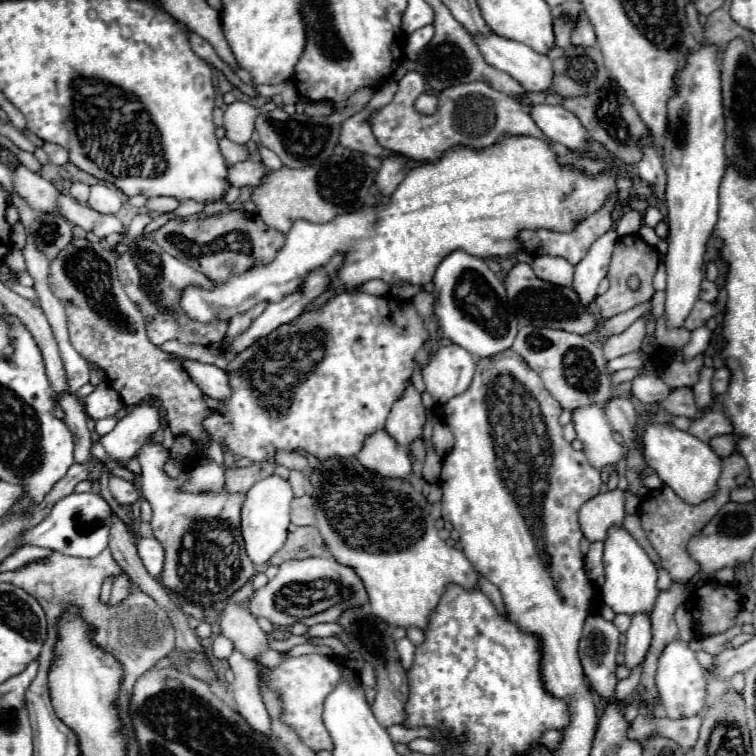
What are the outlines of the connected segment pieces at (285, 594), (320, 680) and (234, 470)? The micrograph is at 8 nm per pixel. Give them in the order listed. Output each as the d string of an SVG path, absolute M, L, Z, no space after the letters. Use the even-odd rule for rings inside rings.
M307 557L281 563L277 575L253 593L249 611L253 617L267 617L275 627L291 627L295 623L329 623L335 621L343 609L363 603L367 603L367 591L353 569L339 565L335 559Z
M301 655L301 657L285 657L285 661L271 669L271 681L275 681L275 689L283 693L283 721L291 725L299 737L303 737L303 743L315 751L327 749L331 751L331 737L323 725L321 713L323 713L323 701L331 689L339 683L339 665L341 661L333 657L323 655Z
M223 447L223 465L225 465L225 485L227 489L231 489L231 493L245 493L255 481L269 477L275 471L273 461L239 465L239 461L227 447Z

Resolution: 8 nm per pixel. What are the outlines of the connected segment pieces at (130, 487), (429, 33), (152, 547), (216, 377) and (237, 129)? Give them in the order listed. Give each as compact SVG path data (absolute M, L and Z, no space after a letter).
M109 475L109 491L113 495L113 499L119 505L133 505L139 499L139 489L135 483L123 479L123 477L115 477Z
M427 25L427 27L421 27L417 29L415 33L411 33L407 37L407 43L405 43L405 55L409 61L415 61L419 59L421 51L429 45L429 41L433 39L433 25Z
M139 539L137 541L137 551L139 551L139 557L143 561L143 565L147 567L147 571L157 577L161 571L163 571L163 563L165 563L165 551L163 551L163 545L157 541L157 539Z
M179 357L179 361L183 361L183 367L187 369L187 373L191 373L191 379L203 389L203 393L219 403L227 401L231 397L231 389L229 389L229 377L225 371L221 371L215 365L205 365L199 361L189 361Z
M243 101L231 103L225 111L225 123L223 123L225 137L231 139L233 143L245 145L251 139L253 123L257 115L259 115L259 109L255 109L249 103L243 103Z

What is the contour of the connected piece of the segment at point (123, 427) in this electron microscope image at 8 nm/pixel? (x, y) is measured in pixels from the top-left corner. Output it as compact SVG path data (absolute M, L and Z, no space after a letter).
M153 399L141 401L127 411L115 429L101 437L107 455L115 461L129 461L137 455L139 447L147 443L161 429L161 411Z

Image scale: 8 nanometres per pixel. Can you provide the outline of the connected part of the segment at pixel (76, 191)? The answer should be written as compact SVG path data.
M73 183L71 189L69 189L69 193L71 193L79 203L85 203L85 201L89 199L89 185L85 185L85 183Z

